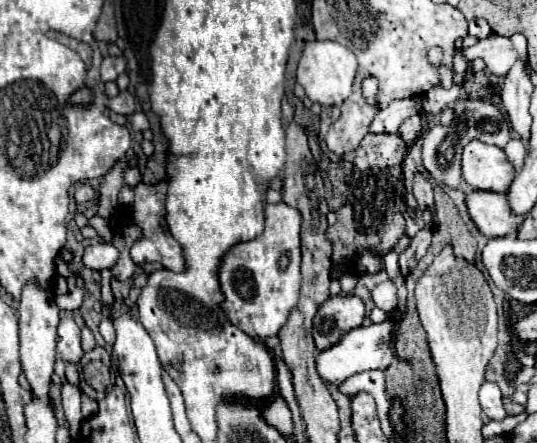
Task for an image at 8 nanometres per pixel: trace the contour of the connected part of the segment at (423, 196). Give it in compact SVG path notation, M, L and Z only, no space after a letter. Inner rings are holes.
M418 172L416 176L414 176L414 196L416 196L416 200L418 200L418 206L424 210L424 208L428 208L428 206L434 206L434 192L432 192L432 184L428 182L428 178L422 174L422 172Z

